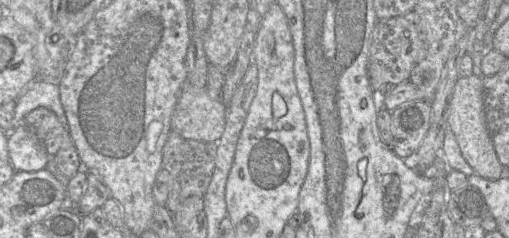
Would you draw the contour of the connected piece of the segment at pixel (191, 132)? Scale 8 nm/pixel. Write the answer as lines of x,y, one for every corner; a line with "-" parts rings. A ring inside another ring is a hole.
185,82
171,119
171,130
175,130
183,139
202,142
218,142
226,124
227,107
221,98
212,98
207,85
198,88

